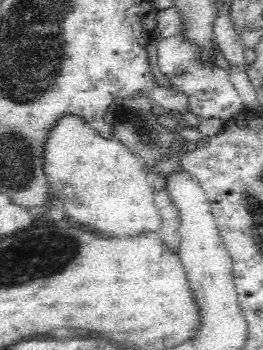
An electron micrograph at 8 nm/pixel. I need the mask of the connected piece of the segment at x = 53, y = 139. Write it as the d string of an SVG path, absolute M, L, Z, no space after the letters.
M69 116L53 128L47 146L44 170L51 191L60 199L70 220L93 226L109 238L133 238L161 228L159 210L153 206L154 188L149 186L149 175L121 143L99 137L81 119Z

